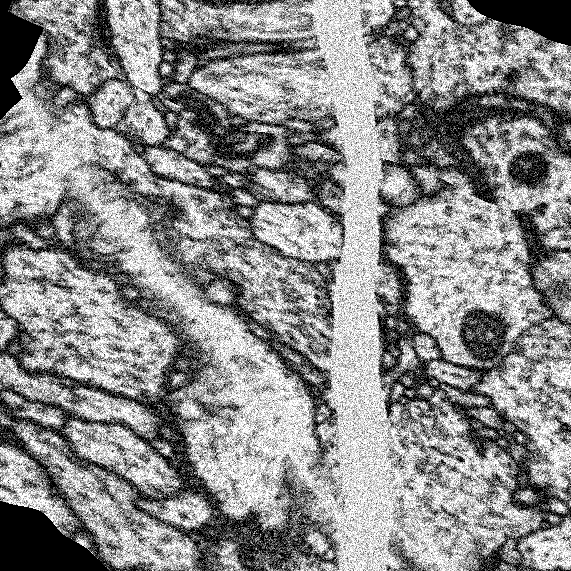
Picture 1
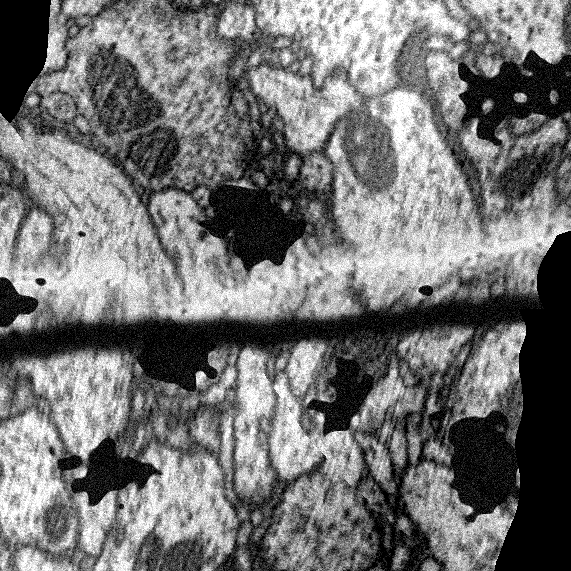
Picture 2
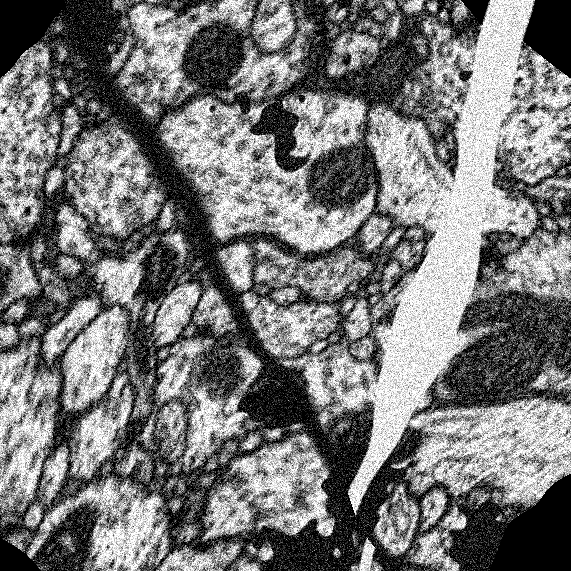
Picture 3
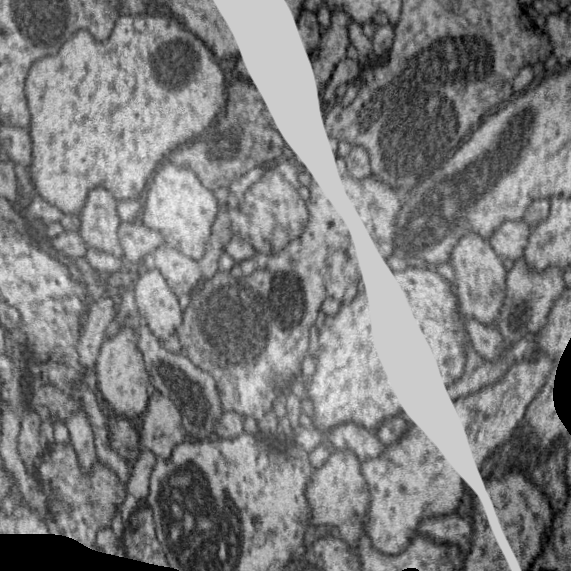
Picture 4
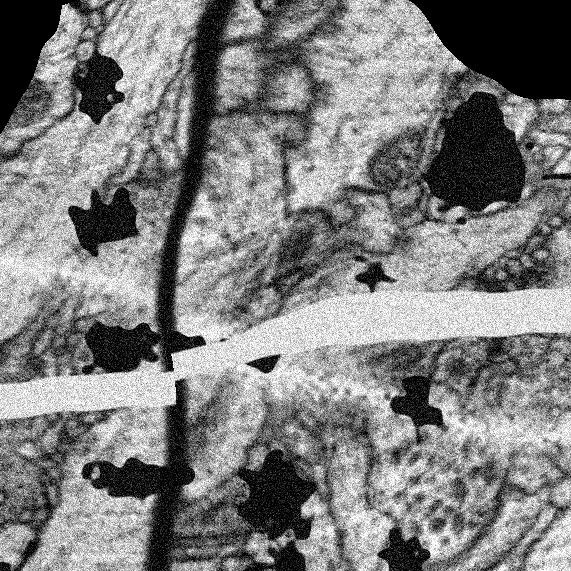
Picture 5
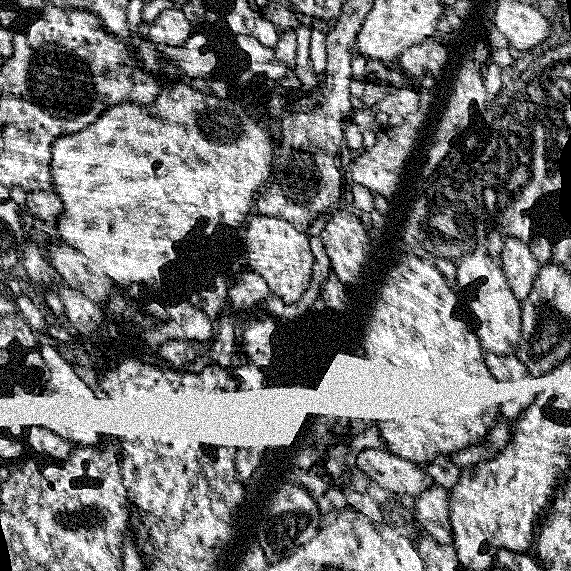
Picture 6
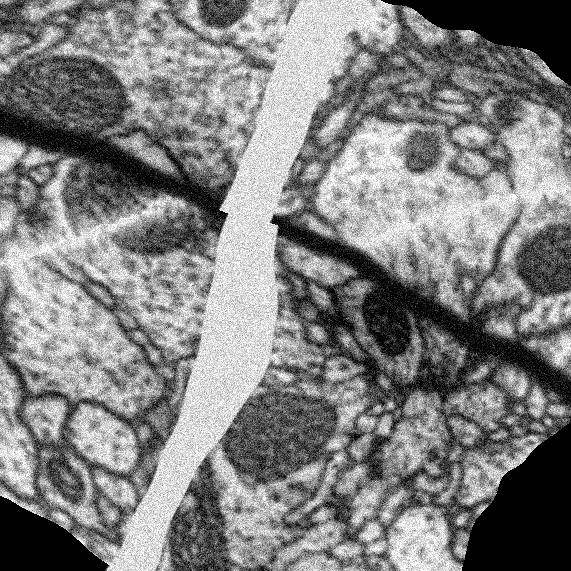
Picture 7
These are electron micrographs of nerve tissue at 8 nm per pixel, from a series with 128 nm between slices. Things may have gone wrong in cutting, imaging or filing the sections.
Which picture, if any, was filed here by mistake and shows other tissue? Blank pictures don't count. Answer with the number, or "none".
5

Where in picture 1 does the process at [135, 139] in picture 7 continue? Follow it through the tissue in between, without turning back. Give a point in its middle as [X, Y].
[131, 110]

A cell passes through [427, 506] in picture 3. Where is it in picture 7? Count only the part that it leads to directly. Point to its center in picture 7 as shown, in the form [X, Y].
[122, 493]

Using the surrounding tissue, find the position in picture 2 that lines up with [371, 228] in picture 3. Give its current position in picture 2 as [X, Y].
[321, 156]

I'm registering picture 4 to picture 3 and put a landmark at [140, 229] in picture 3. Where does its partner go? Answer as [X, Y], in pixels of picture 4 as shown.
[63, 282]

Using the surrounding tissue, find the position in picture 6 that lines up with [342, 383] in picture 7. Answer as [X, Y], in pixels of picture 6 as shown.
[370, 186]

